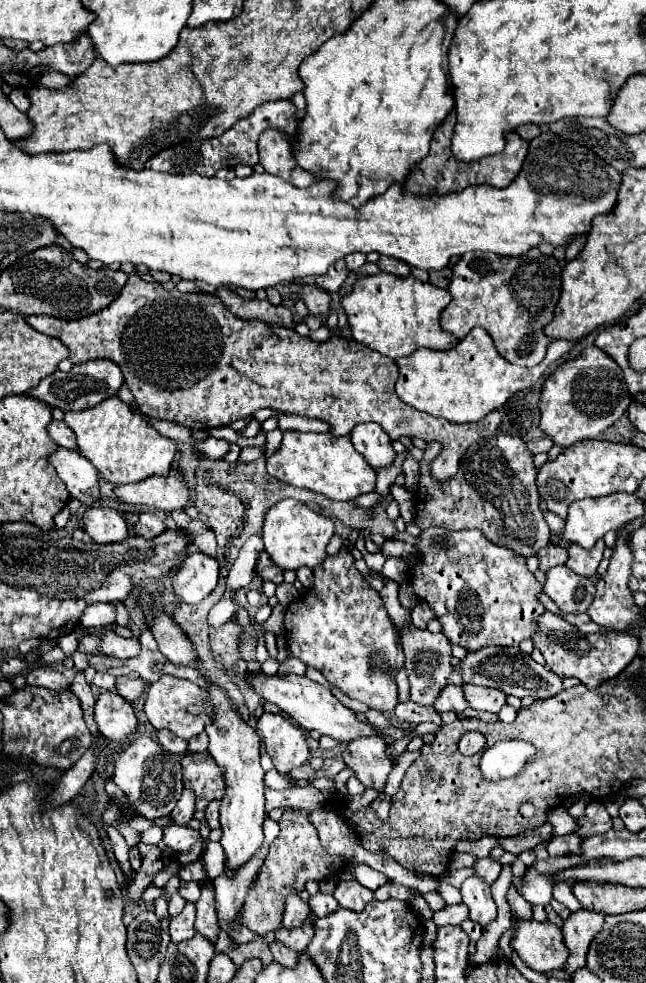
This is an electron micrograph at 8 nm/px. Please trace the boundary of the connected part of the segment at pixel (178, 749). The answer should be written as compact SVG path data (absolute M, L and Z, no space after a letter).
M157 730L157 740L163 742L163 748L171 754L185 754L187 752L187 742L179 736L175 736L173 732L167 730Z

